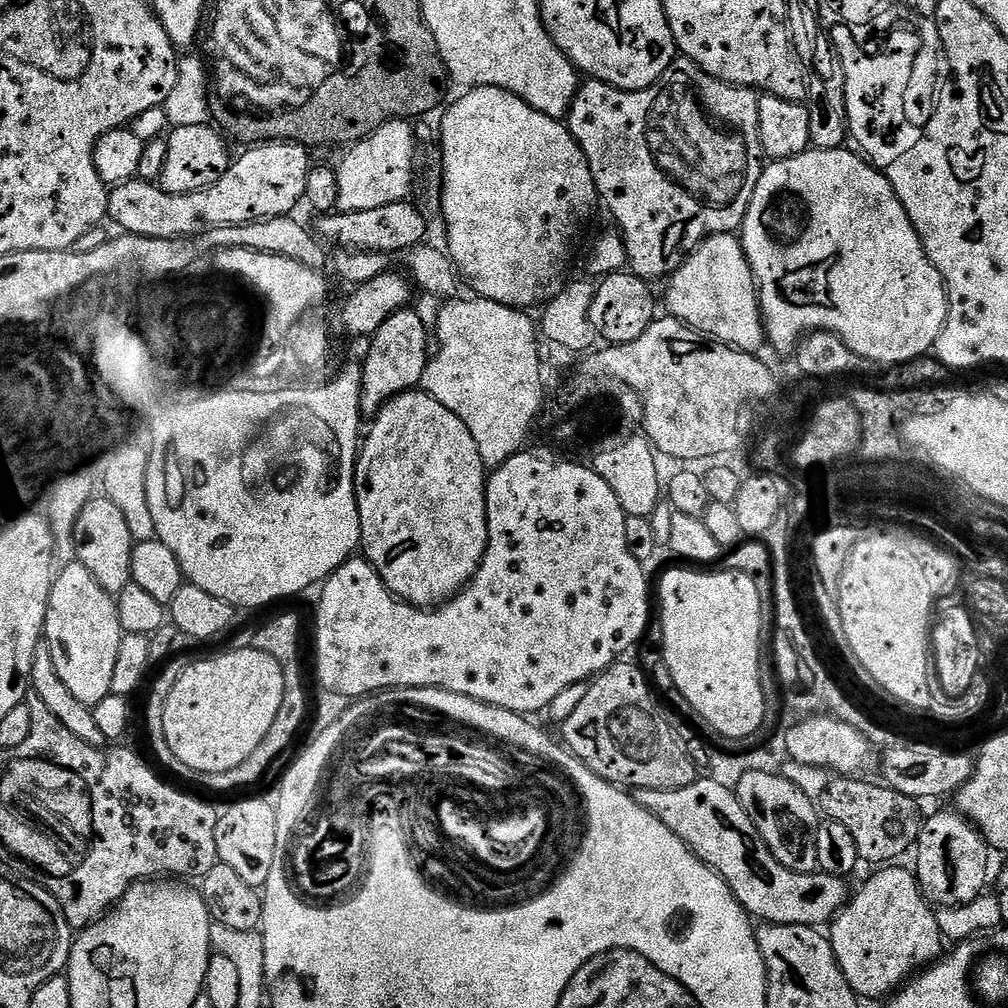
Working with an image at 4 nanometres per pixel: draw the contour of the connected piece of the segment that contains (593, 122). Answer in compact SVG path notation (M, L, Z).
M687 58L673 60L663 78L641 92L624 92L621 88L603 84L602 81L591 78L585 79L581 83L572 103L572 109L567 114L566 123L568 129L572 131L572 136L578 142L578 146L586 154L586 162L590 166L590 174L594 178L597 197L602 201L603 207L604 204L608 207L609 214L616 219L617 226L615 225L615 227L618 229L619 235L624 237L624 245L628 255L627 267L632 275L649 282L660 279L663 281L675 274L684 265L685 260L696 251L700 241L705 240L708 236L717 236L723 232L735 233L743 225L746 210L750 206L750 198L754 198L758 178L766 167L766 157L758 134L759 105L760 96L757 89L739 88L736 84L722 82L710 74L701 72L698 65Z

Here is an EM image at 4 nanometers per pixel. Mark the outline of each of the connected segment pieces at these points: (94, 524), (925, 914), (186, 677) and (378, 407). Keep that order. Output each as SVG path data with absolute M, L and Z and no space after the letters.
M93 498L82 510L76 522L76 560L94 578L102 590L118 594L132 583L132 549L134 541L126 524L125 515L107 498Z
M884 866L873 871L876 873L857 892L855 889L851 893L848 903L830 925L836 961L846 982L850 982L860 998L869 996L883 1001L891 997L913 976L941 959L946 948L936 912L925 900L915 871L896 867L900 866Z
M245 646L237 652L224 652L213 660L200 660L181 671L174 690L170 690L170 698L166 698L162 714L162 730L178 762L190 766L190 770L206 774L222 774L226 770L234 770L234 766L242 766L242 762L246 762L246 758L250 758L250 754L258 750L258 742L262 742L270 726L274 726L283 701L282 666L278 666L278 662L270 658L270 654Z
M408 306L390 314L382 326L370 338L372 344L362 359L362 398L360 415L374 418L382 410L386 401L393 400L400 392L411 392L419 385L422 374L430 359L430 328L423 324L418 314Z

